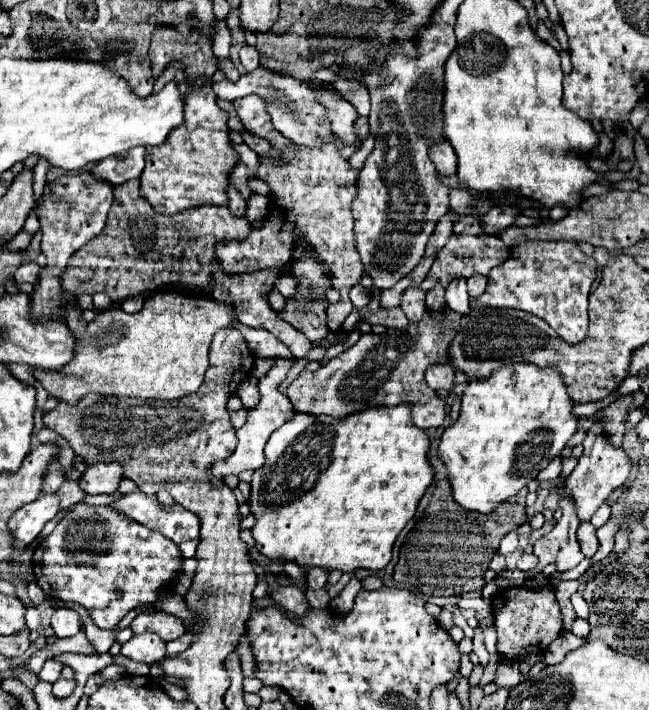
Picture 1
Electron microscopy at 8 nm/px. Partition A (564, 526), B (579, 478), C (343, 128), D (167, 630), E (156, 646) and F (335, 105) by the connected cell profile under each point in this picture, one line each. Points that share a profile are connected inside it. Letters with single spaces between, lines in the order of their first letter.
A
B
C F
D
E

